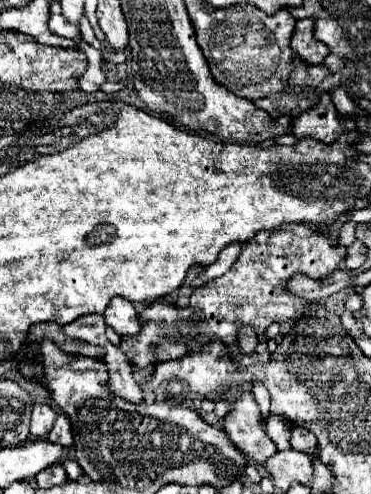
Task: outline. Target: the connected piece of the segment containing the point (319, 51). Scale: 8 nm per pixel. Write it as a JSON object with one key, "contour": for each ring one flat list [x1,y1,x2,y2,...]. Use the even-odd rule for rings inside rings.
{"contour":[[301,19,297,21,297,29,291,37,291,49,295,55,299,55,301,59,305,59,307,63,319,63,319,59,325,59,327,57,327,47,323,43,319,43,315,37,313,37,313,31,315,31,315,19],[307,23,307,35,303,35,301,31,301,25]]}

